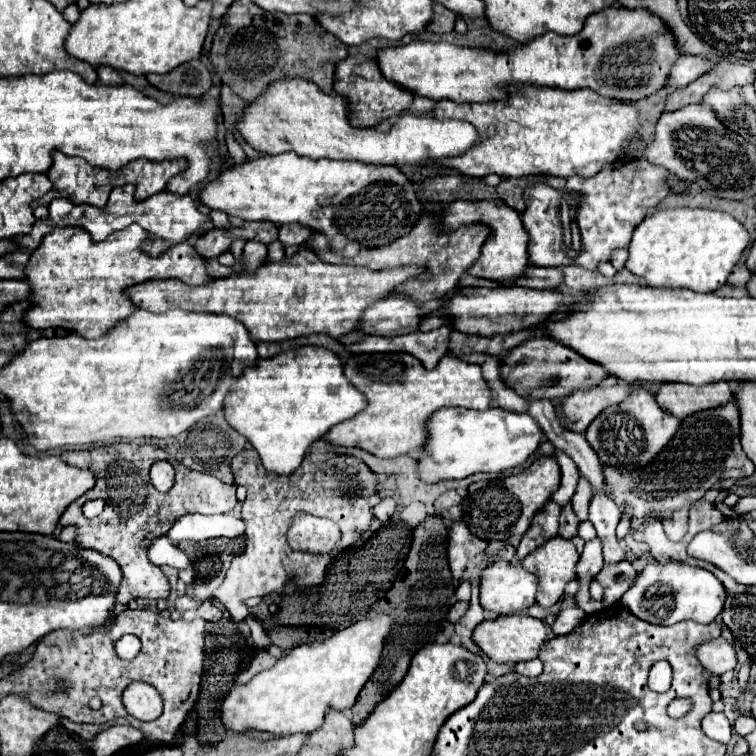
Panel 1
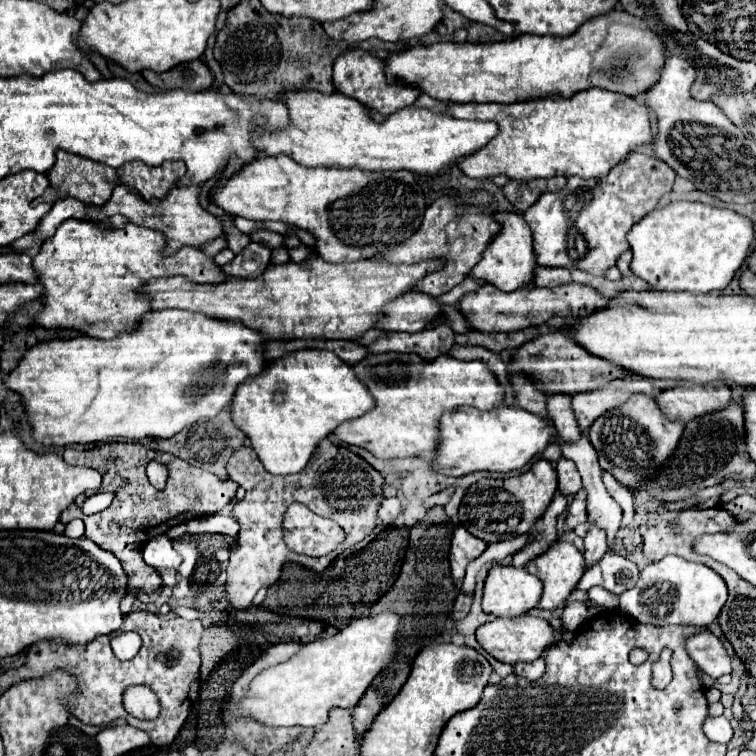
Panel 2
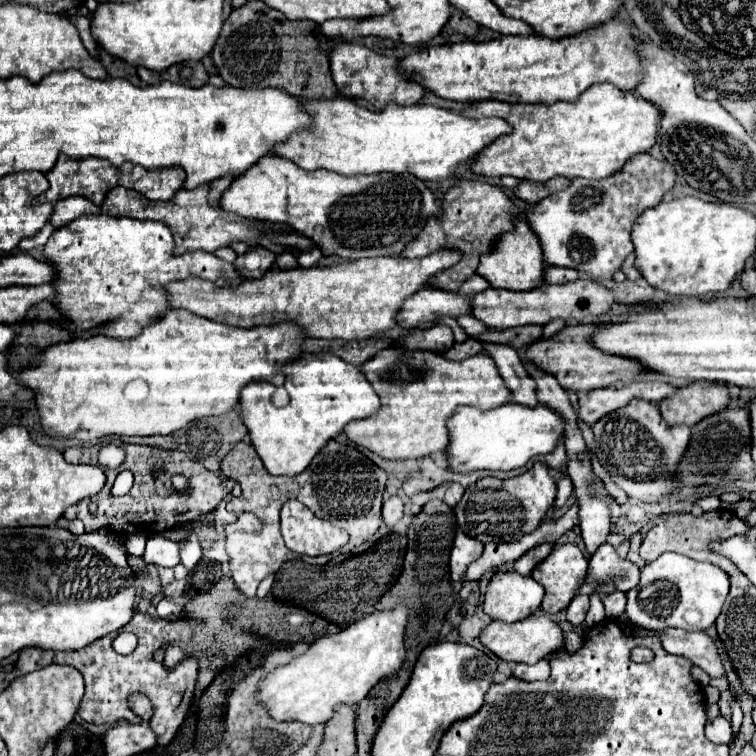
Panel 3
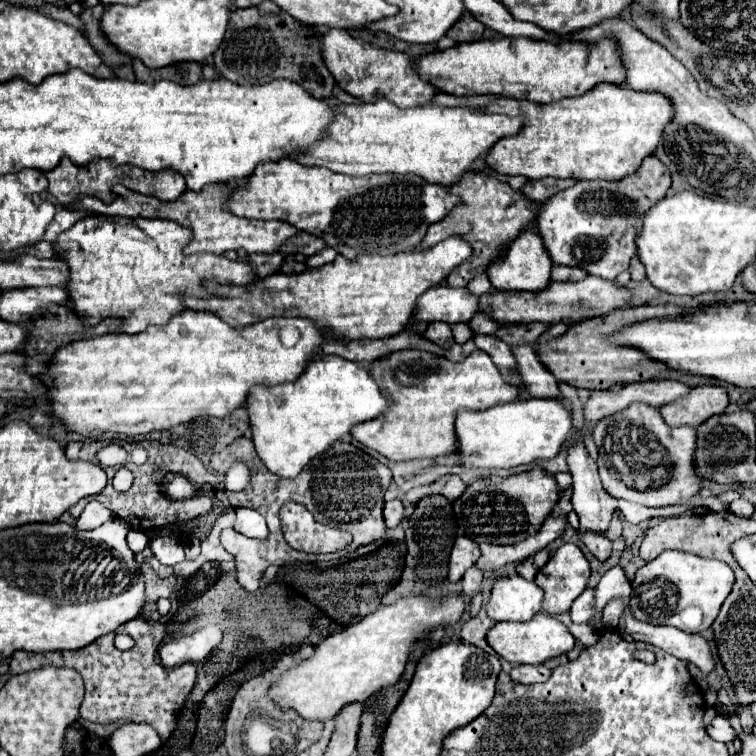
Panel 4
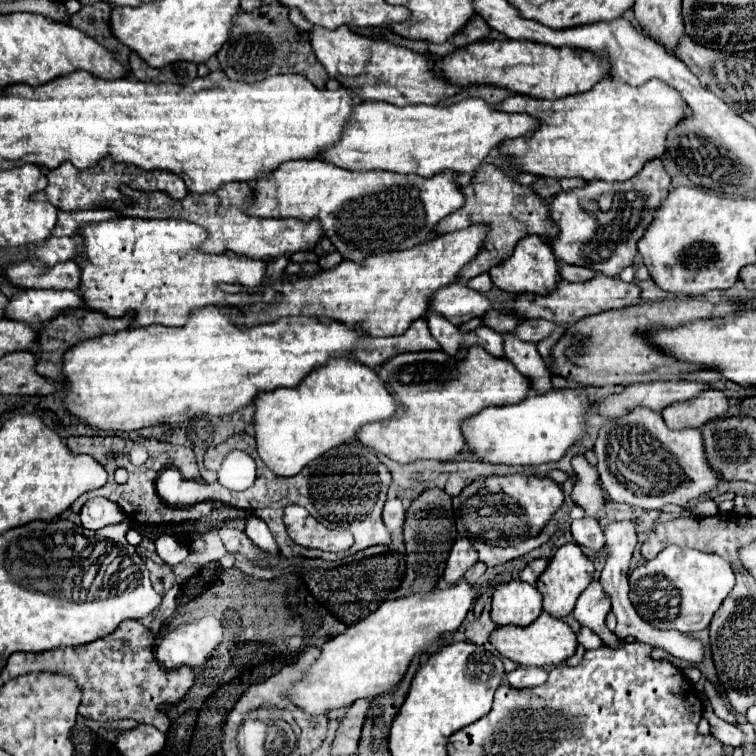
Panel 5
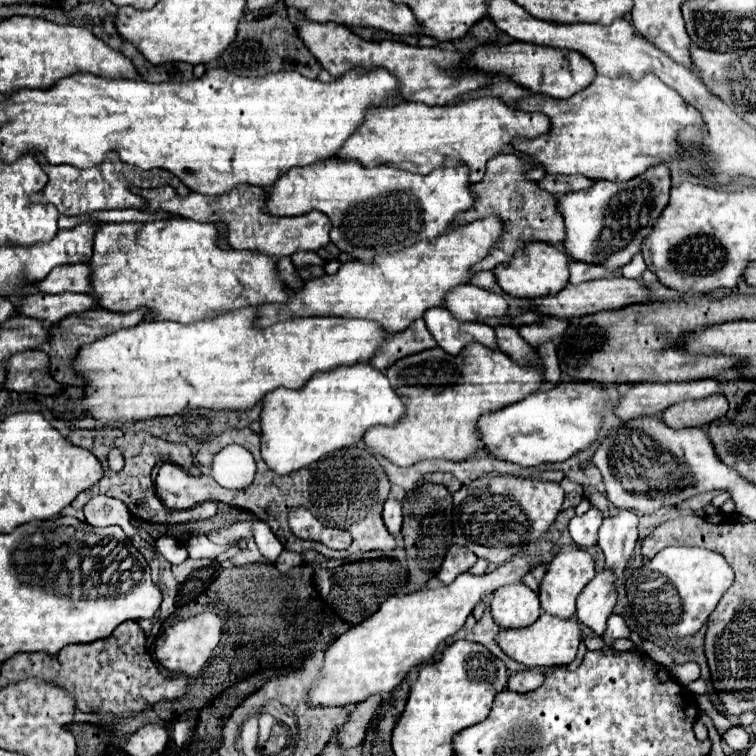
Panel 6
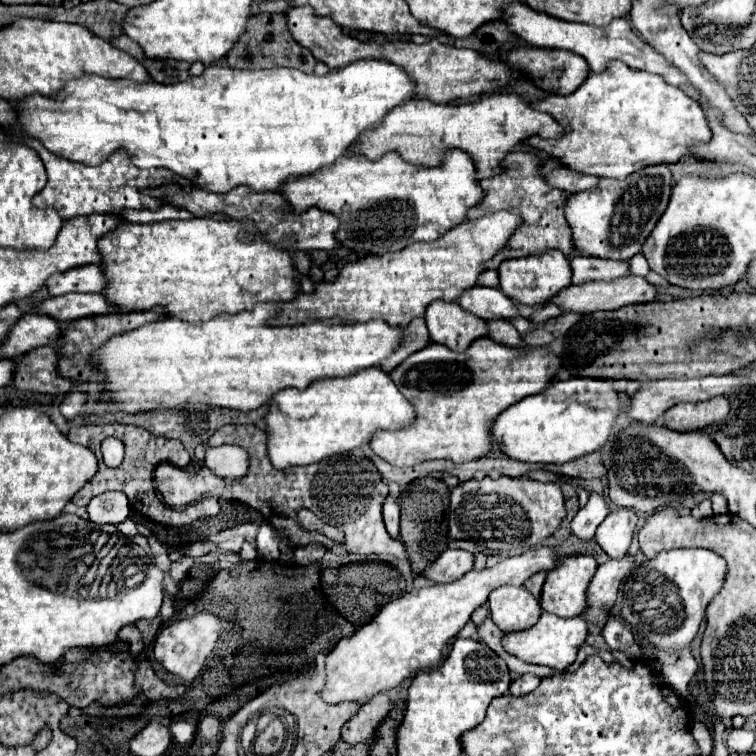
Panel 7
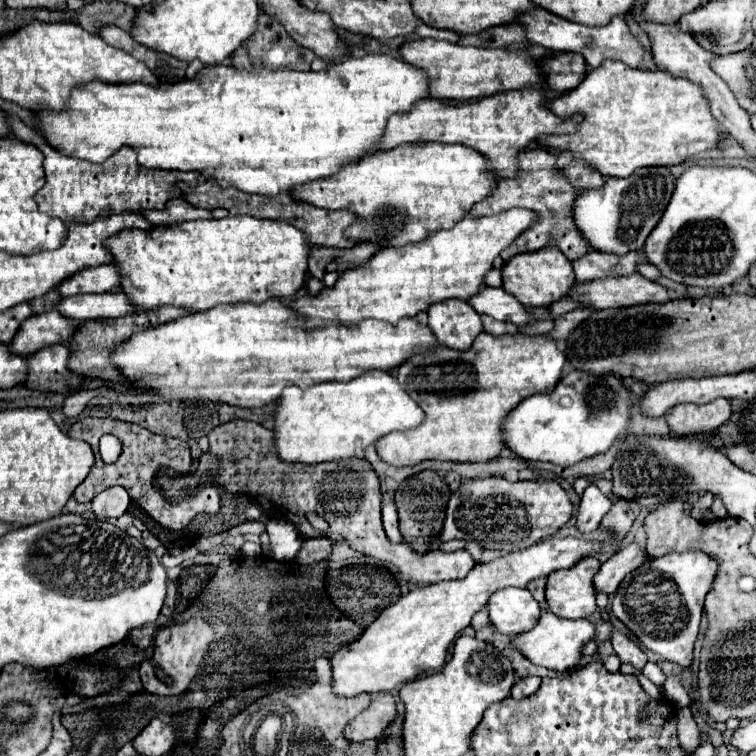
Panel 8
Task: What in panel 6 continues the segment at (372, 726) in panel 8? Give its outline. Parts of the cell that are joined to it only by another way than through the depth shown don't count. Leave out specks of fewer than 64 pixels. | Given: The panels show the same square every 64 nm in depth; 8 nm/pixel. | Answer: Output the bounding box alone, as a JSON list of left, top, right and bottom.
[338,696,382,750]

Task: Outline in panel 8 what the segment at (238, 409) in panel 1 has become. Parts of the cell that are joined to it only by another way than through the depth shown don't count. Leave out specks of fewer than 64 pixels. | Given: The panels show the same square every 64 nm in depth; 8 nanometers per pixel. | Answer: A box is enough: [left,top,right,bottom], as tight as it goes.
[274,372,422,464]

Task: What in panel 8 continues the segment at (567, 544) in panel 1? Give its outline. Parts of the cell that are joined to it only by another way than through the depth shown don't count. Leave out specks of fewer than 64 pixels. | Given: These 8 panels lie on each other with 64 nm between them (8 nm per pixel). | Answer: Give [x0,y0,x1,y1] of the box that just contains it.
[546,556,600,618]

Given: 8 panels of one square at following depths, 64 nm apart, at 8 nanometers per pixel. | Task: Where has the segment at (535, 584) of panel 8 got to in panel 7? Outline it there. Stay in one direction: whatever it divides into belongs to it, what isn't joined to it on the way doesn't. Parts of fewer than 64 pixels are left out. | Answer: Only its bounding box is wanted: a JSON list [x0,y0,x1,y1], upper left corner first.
[524,572,546,596]

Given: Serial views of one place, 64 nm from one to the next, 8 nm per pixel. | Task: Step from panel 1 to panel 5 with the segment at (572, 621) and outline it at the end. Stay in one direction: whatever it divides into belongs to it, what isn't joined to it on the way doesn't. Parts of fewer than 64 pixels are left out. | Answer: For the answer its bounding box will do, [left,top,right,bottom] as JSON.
[572,582,620,646]

